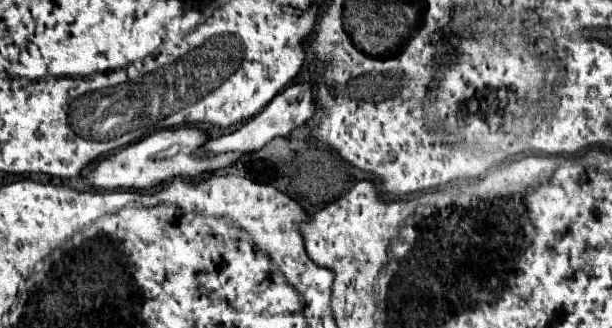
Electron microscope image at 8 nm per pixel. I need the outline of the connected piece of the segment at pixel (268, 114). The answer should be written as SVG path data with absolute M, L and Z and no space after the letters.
M298 83L298 85L292 85L288 87L286 91L278 93L258 115L254 115L252 119L244 121L240 129L236 131L230 131L222 137L216 137L216 139L210 139L202 151L212 151L212 153L228 153L228 151L258 151L262 149L266 143L270 143L274 137L278 135L288 135L292 129L304 125L308 119L312 119L316 113L316 103L314 103L314 97L312 97L312 87L308 83Z

